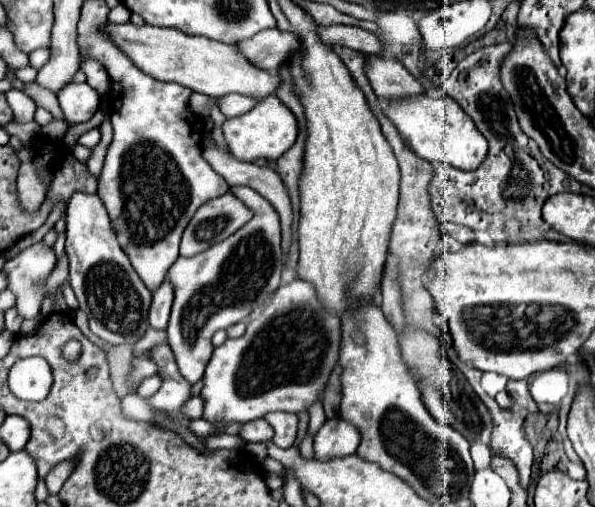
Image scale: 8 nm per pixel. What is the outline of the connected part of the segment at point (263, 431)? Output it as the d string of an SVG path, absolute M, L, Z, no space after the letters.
M254 420L254 422L246 422L242 426L240 436L246 442L268 442L268 440L272 440L274 430L266 420Z

